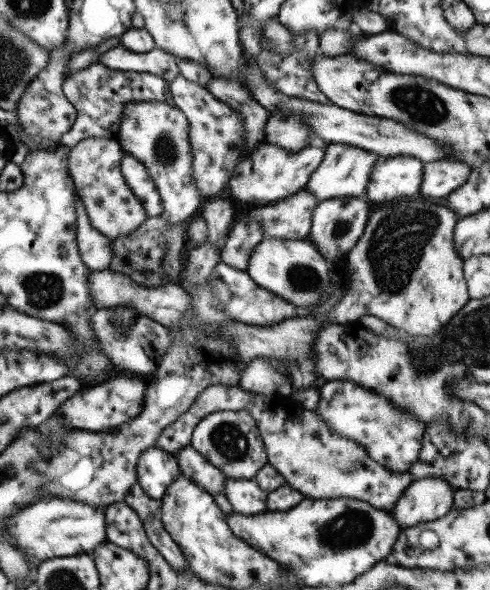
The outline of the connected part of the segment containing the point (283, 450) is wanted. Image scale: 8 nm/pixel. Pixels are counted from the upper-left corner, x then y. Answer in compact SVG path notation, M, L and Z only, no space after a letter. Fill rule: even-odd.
M255 394L247 411L257 423L257 429L261 433L261 439L268 455L268 463L271 464L286 480L287 486L297 489L304 497L313 497L312 500L333 499L333 497L346 497L366 501L378 510L389 510L399 501L405 489L411 486L414 476L411 472L393 472L379 465L365 450L365 446L331 431L329 424L319 418L314 410L306 410L301 405L294 403L277 404L276 395Z

